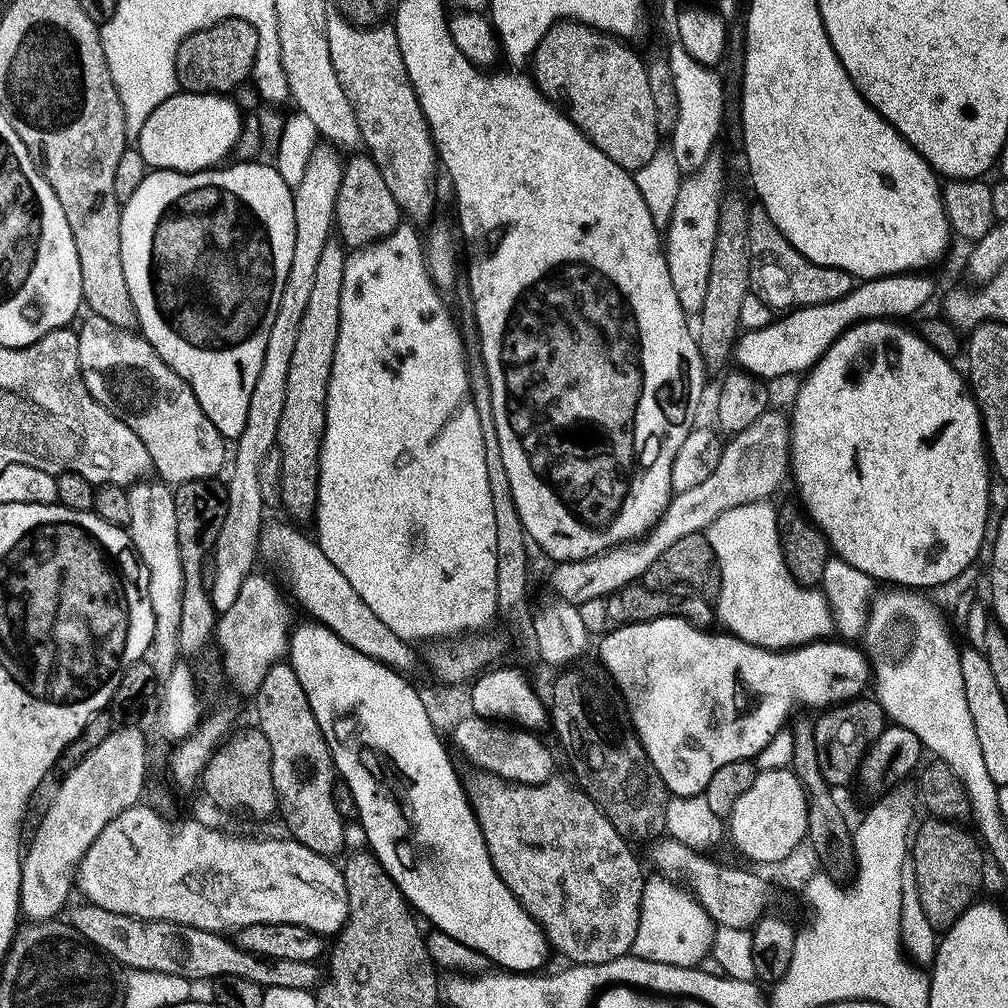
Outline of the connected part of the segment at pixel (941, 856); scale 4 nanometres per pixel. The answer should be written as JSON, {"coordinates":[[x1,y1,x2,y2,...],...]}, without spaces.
{"coordinates":[[935,818,925,819,925,824,915,829,914,839,910,844,910,862,914,866,914,878,916,879,916,885,918,886,918,902,922,902,922,910,926,910,926,918,932,924,932,927,937,930,947,930,963,912,968,909,971,904,977,903,978,897,976,896,980,892,980,883,984,880,984,860,986,861,986,852,982,847,981,841,977,839,971,831,970,833,964,829,965,825,960,822,953,822,951,820,937,820]]}

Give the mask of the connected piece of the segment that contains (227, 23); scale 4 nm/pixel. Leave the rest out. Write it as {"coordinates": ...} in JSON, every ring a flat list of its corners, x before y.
{"coordinates":[[223,20,217,24,212,24,209,28,198,30,194,34,187,36,178,46,178,54,176,55,176,83,185,92,214,92,217,94,231,93,231,88,236,88,244,79,253,75,256,67,256,55,258,54,258,34,254,30,254,26,250,26,250,22,245,20]]}

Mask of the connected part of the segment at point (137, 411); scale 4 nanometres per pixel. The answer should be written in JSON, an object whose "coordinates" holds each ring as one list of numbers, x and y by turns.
{"coordinates":[[94,315,87,317,88,321,84,325,79,325,78,331,80,337,78,338,78,358,80,359,80,373,86,382,86,386,90,390,90,394,102,406,106,406,111,410,122,422,126,422,126,426,130,426,130,430,134,430,134,434,138,434,138,438,142,438,142,446,146,446,146,450,150,450,150,458,152,459,152,467,155,475,161,481,167,482,169,485,175,486,177,484,185,484,188,480,211,480,217,475,216,472,220,467,225,467,226,456,224,460,224,444,226,444,225,437,221,436,219,430,214,426,214,422,210,422,210,418,206,418,206,414,202,410,202,406,198,406,198,398,194,398,194,390,190,390,190,386,178,373,170,366,166,366,166,362,162,362,162,358,155,350,149,346,148,341,143,336,137,334,135,331,127,328,119,328,110,322,106,322,102,318]]}

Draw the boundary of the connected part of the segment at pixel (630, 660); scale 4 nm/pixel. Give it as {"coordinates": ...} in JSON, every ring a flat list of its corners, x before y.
{"coordinates":[[657,616,635,622,624,622,621,628,616,628,613,632,610,631,605,631,599,637,601,639,600,660,604,663,602,665,603,671,615,684,616,690,628,710,628,719,632,722,632,731,642,742,651,764,658,770,659,777,662,778,663,784,672,796,701,795,716,770,721,769,724,765,735,765,738,760,746,758,750,760,756,757,777,732,785,727,787,720,791,717,790,710,794,704,816,708,815,710,824,710,847,700,857,699,863,693,861,691,865,688,866,682,871,681,871,664,863,649,844,640,837,640,838,642,834,642,835,640,812,641,809,644,797,645,794,649,775,650,756,647,728,632,716,634,714,630,696,628,680,616]]}

